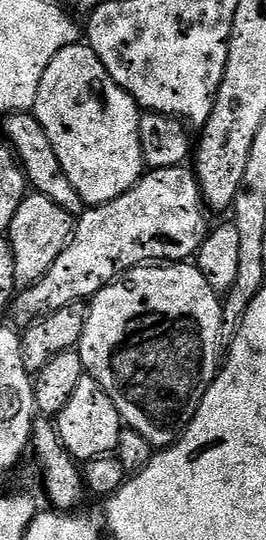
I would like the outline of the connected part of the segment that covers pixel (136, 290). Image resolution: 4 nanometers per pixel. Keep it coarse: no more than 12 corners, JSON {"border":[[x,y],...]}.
{"border":[[188,261],[87,304],[78,350],[153,449],[218,370],[221,296]]}

